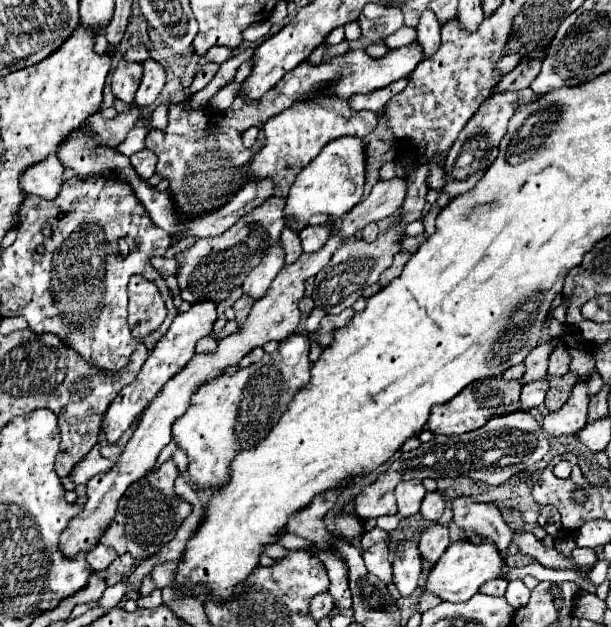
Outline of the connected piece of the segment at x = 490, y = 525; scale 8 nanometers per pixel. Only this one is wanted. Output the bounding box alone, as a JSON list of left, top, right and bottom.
[453,497,511,557]

